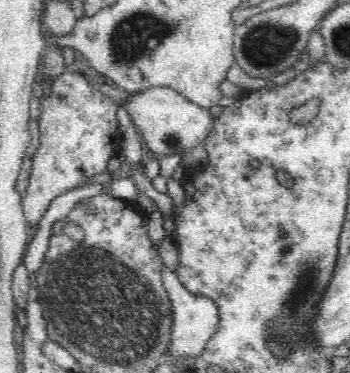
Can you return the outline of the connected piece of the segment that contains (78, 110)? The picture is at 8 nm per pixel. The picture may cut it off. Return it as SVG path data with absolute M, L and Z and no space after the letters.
M65 72L51 84L52 93L42 99L38 129L40 146L32 158L29 183L22 197L28 228L37 229L50 202L84 182L104 178L114 150L114 138L120 135L114 100L91 85L80 73Z

